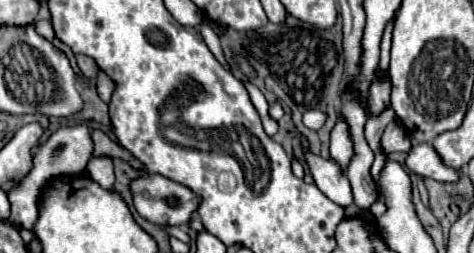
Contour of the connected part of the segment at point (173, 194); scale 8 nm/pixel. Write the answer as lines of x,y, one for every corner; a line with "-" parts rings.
140,174
138,178
134,178
130,182
130,192
134,196
134,206
138,210
138,214
142,218
146,218
148,222
152,224
158,224
158,226
180,226
180,224
186,224
190,220
190,216
196,212
198,204
200,204
200,196
196,196
190,188
178,184
178,182
172,182
164,176
158,176
158,174

